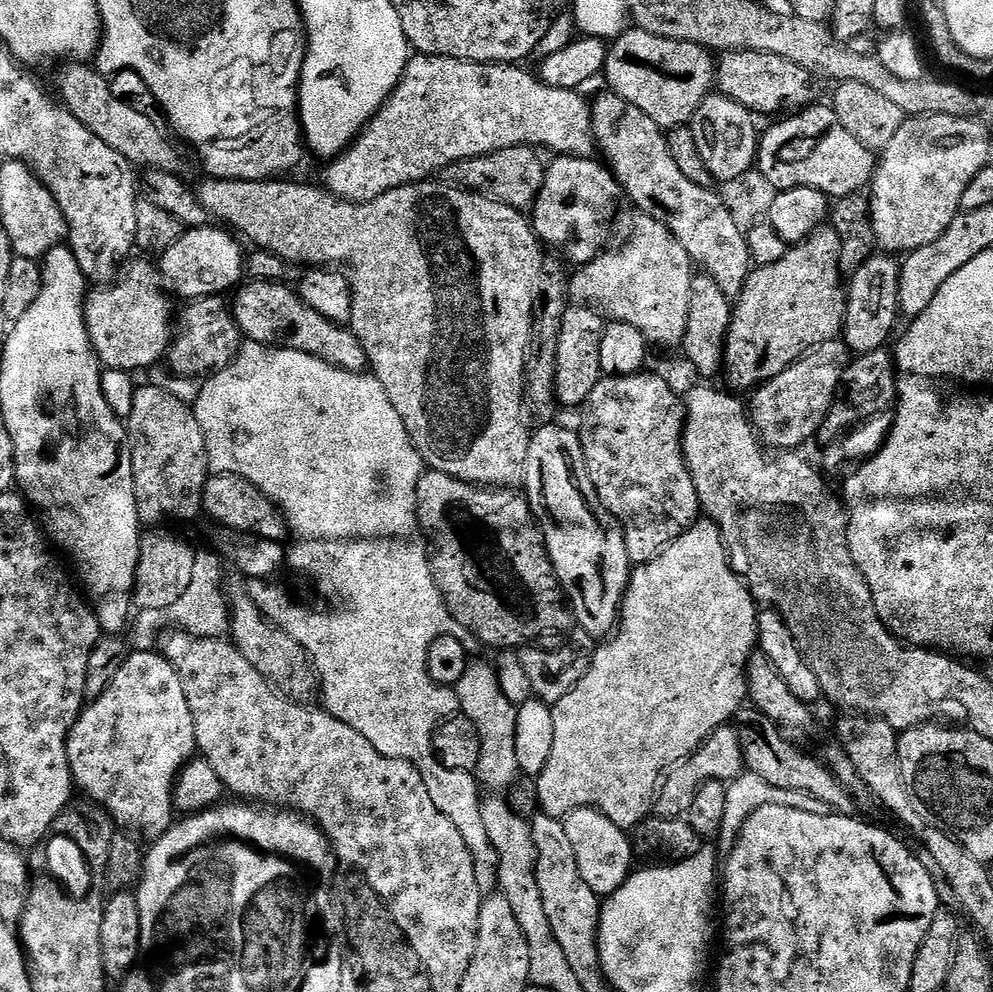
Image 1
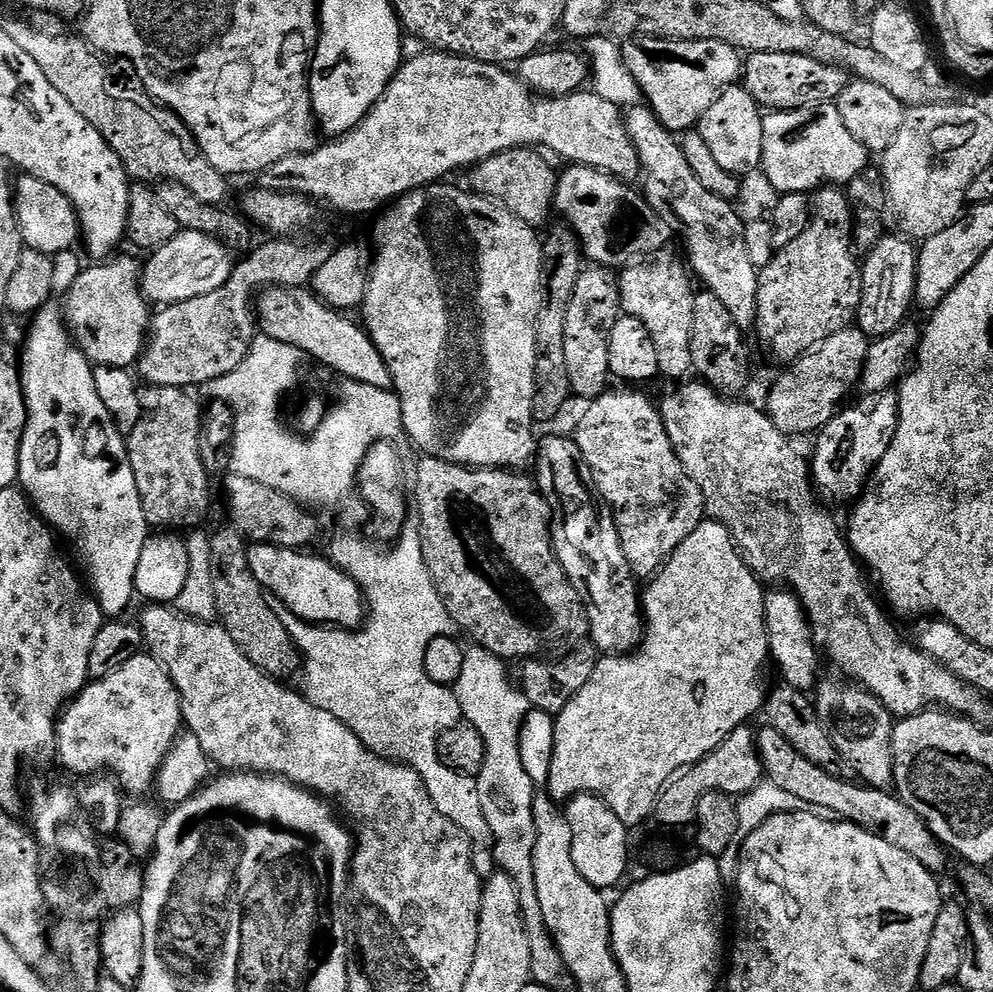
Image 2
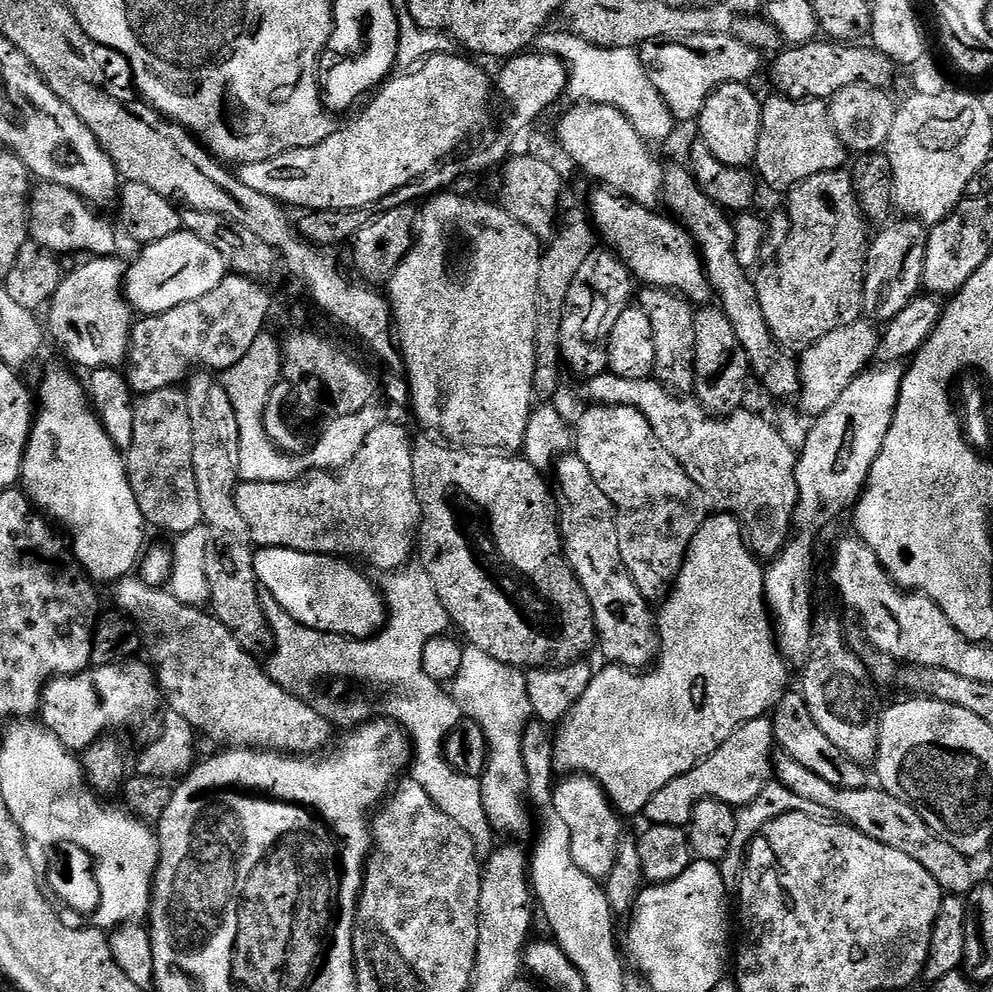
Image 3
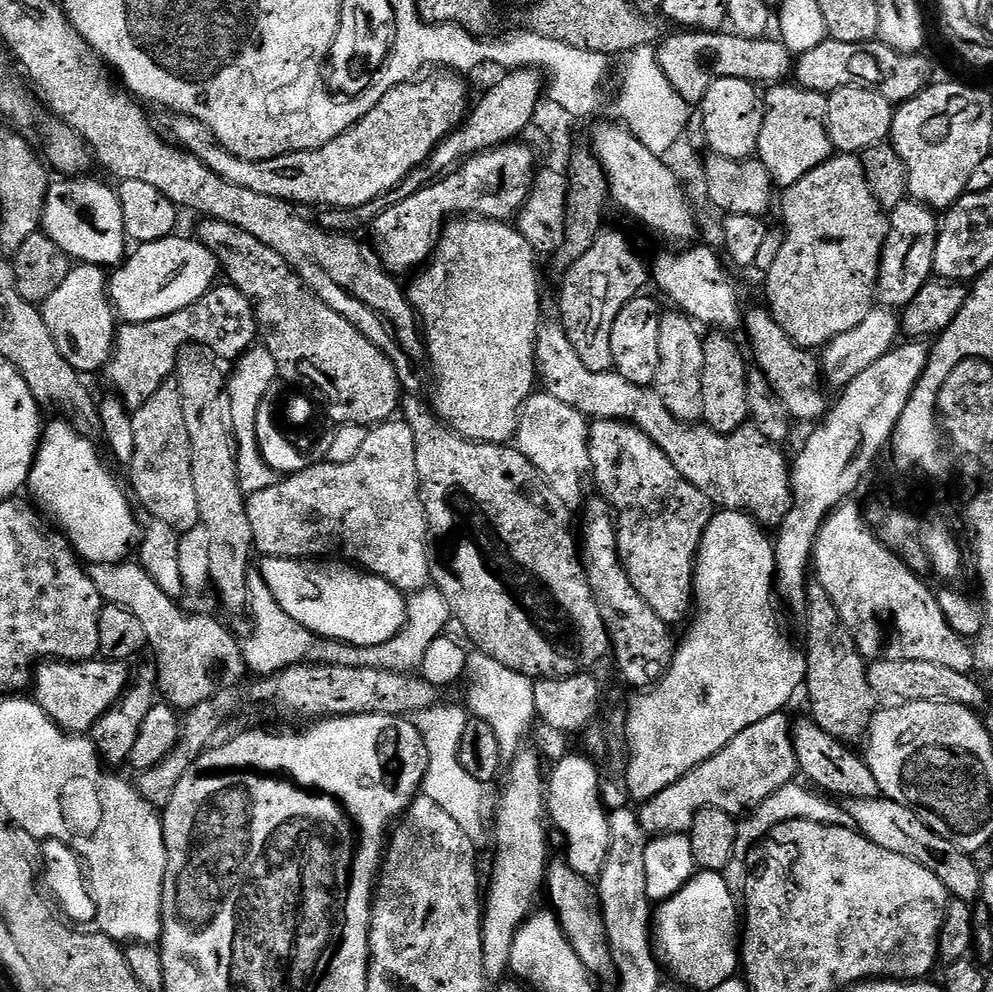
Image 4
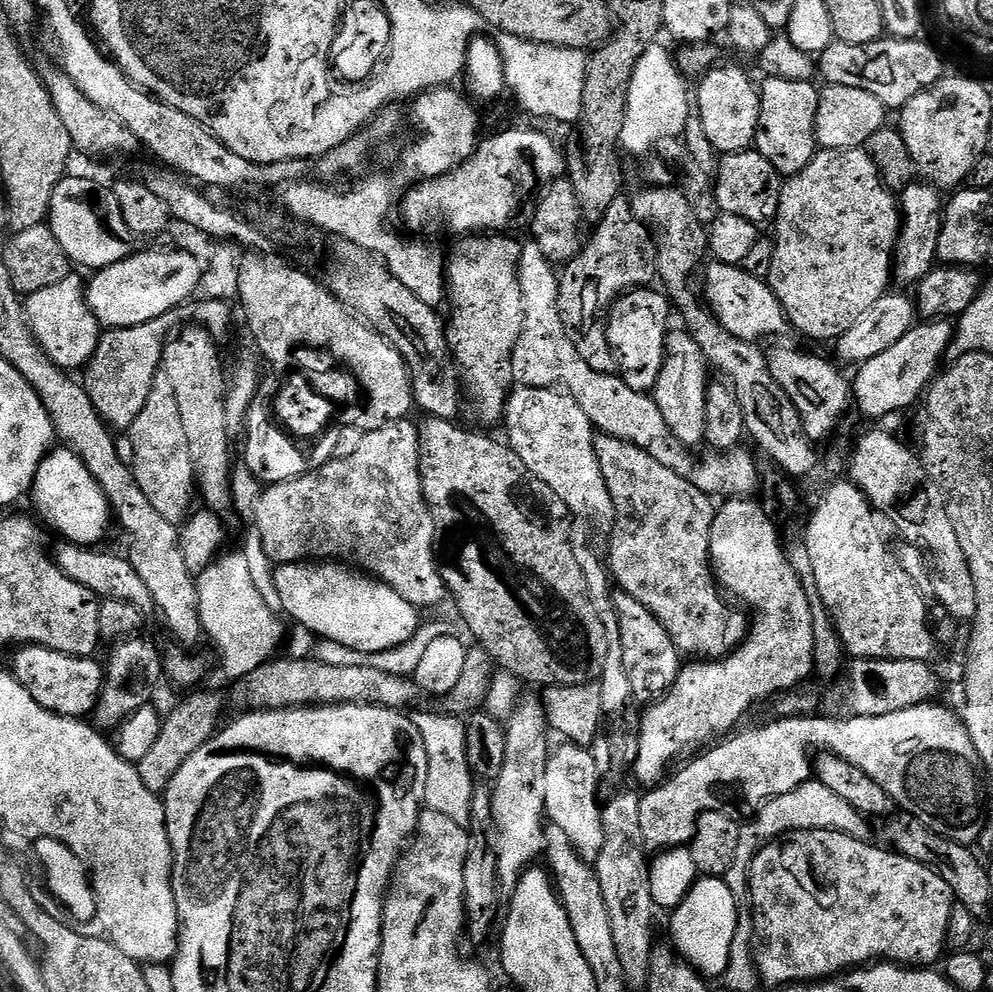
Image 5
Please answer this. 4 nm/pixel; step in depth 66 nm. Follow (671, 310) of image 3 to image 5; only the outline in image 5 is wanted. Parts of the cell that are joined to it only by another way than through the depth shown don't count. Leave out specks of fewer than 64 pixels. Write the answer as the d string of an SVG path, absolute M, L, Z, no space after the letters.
M686 330L669 331L664 347L662 374L658 374L658 382L654 389L654 399L658 410L662 410L662 418L666 418L666 426L690 450L696 450L704 444L706 434L706 394L710 383L710 365L702 354L702 346L694 342L694 338Z

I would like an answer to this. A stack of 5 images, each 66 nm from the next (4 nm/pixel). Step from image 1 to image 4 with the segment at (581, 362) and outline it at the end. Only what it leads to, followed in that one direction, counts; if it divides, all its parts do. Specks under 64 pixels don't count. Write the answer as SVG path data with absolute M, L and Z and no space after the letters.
M601 231L594 246L590 246L590 250L586 250L586 254L582 254L578 262L574 262L569 272L563 273L564 285L560 288L559 323L563 324L564 333L570 338L570 346L574 346L574 354L582 358L582 366L595 372L613 371L614 354L610 350L610 330L614 330L614 318L618 318L626 302L641 295L647 289L644 287L650 284L649 265L647 263L644 265L644 260L636 253L635 246L622 233L608 231Z

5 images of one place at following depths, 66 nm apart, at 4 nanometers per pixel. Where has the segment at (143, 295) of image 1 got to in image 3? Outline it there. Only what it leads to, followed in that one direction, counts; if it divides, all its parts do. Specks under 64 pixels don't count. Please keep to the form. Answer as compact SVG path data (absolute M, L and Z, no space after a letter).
M115 255L88 258L85 264L80 264L72 273L61 279L56 293L52 295L51 304L47 305L48 320L46 328L56 339L56 344L80 368L93 370L98 368L119 369L127 361L128 347L132 341L132 326L134 309L124 295L124 277L126 275L125 261L116 260Z

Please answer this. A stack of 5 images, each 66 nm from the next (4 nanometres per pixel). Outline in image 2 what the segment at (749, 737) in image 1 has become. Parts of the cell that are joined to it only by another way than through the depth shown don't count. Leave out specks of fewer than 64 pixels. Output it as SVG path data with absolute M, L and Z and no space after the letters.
M767 726L761 728L762 730L759 729L758 732L760 762L764 766L770 783L788 791L789 794L802 798L802 802L806 802L809 809L831 814L833 817L849 824L857 824L862 830L866 830L886 842L890 842L890 846L898 846L898 850L902 850L905 854L910 854L910 858L922 862L922 866L926 866L928 872L941 874L940 872L947 870L948 856L950 857L949 849L940 843L940 839L928 829L923 818L918 814L914 814L914 810L910 810L910 806L906 806L906 802L902 802L899 796L883 788L867 787L860 782L852 784L853 781L851 779L839 780L834 778L830 774L826 774L826 770L822 770L822 766L814 766L814 762L810 762L810 758L802 758L802 754L798 754L798 750L794 750L794 746L790 746L790 742L786 742L786 738L782 738L782 734L778 734L778 730Z

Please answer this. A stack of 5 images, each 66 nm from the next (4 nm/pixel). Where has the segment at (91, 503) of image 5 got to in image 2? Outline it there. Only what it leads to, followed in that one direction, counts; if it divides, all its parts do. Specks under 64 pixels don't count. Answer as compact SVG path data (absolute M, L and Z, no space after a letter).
M45 306L31 317L30 323L32 323L32 329L29 332L27 329L26 339L22 344L22 349L24 348L24 361L18 364L20 387L24 390L24 406L27 412L24 422L24 433L20 439L20 474L18 484L26 493L28 499L32 501L41 517L61 537L63 537L62 535L69 536L72 539L73 546L80 551L80 556L84 559L85 566L88 567L88 576L92 579L92 584L90 583L91 591L94 593L97 602L99 602L105 617L120 618L127 613L124 611L131 606L132 598L134 599L137 595L135 571L138 569L138 558L141 557L142 546L150 535L150 525L146 514L142 510L142 498L138 494L138 482L134 482L134 470L130 466L126 436L119 432L119 428L115 424L110 411L106 410L106 406L102 404L101 395L98 394L98 389L95 385L94 365L92 361L86 358L84 351L73 340L72 333L66 323L65 317L62 315L61 309L59 307L52 307Z

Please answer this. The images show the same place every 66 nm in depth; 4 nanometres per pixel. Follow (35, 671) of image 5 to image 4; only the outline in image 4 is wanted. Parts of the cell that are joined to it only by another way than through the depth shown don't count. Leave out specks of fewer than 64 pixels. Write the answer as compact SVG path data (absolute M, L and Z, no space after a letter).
M103 658L83 662L50 660L35 669L30 692L40 709L65 732L88 734L96 720L106 714L108 708L113 707L128 688L128 667L127 663Z

